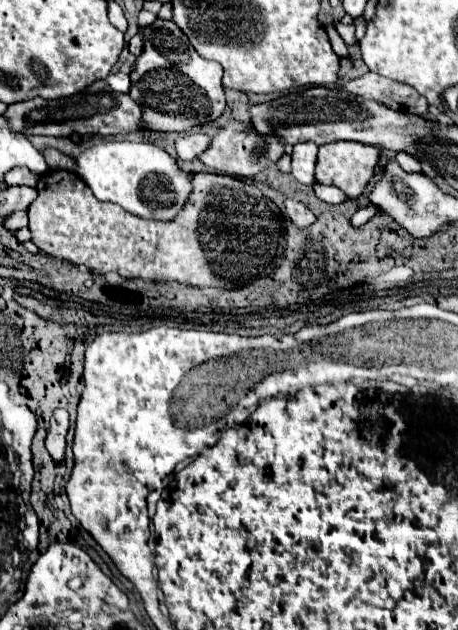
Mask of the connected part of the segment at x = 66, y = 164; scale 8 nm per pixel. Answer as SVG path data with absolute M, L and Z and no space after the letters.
M46 148L42 151L47 166L51 170L66 170L73 173L77 172L75 159L59 152L53 148Z

